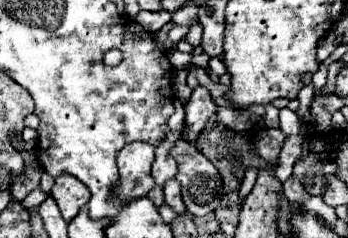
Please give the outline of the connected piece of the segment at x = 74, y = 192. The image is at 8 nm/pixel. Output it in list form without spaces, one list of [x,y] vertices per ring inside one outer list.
[[[62,174],[56,178],[50,196],[56,200],[56,204],[62,212],[62,218],[66,222],[70,222],[78,214],[78,210],[84,204],[88,204],[90,190],[78,178],[74,178],[70,174]]]

